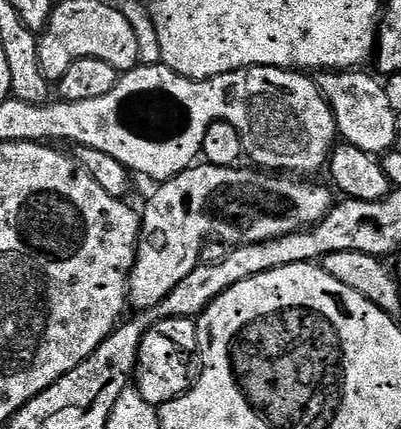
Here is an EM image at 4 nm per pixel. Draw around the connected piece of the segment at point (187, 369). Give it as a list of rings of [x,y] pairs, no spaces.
[[[168,318],[156,322],[144,334],[140,342],[138,361],[134,367],[133,383],[144,402],[161,406],[180,398],[189,388],[193,388],[199,371],[197,323],[190,318]]]

